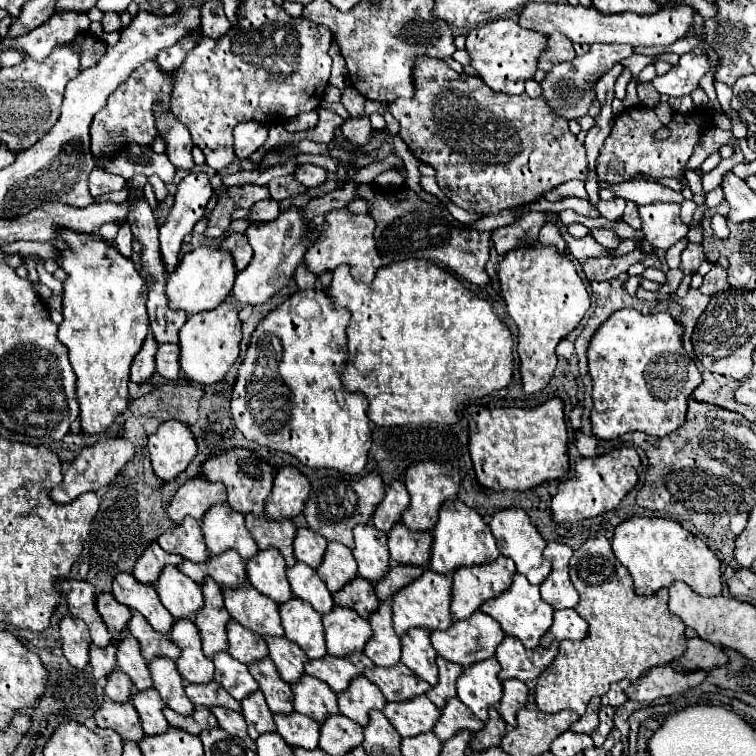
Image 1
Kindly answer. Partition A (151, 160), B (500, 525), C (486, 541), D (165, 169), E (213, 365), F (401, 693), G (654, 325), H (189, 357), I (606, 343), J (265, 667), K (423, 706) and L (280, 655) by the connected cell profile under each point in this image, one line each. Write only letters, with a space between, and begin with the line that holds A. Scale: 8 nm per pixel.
A D
B
C
E H
F
G I
J
K
L

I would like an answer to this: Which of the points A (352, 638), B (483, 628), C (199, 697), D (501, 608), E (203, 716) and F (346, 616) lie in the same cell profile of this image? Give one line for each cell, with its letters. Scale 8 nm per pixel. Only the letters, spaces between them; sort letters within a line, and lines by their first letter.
A F
B
C
D
E

